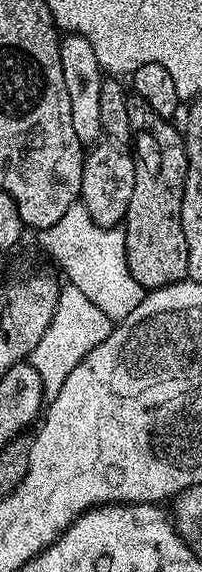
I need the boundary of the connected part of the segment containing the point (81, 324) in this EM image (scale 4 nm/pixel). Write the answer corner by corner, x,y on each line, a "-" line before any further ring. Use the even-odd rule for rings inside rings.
66,283
59,288
56,315
52,315
52,323
48,323
48,331
36,343
36,347
29,355
29,363
36,367
40,374
40,383
44,383
47,398
52,399
64,387
64,379
87,357
91,351
104,339
108,339
112,328
111,319
100,311
96,304
78,291
72,284

